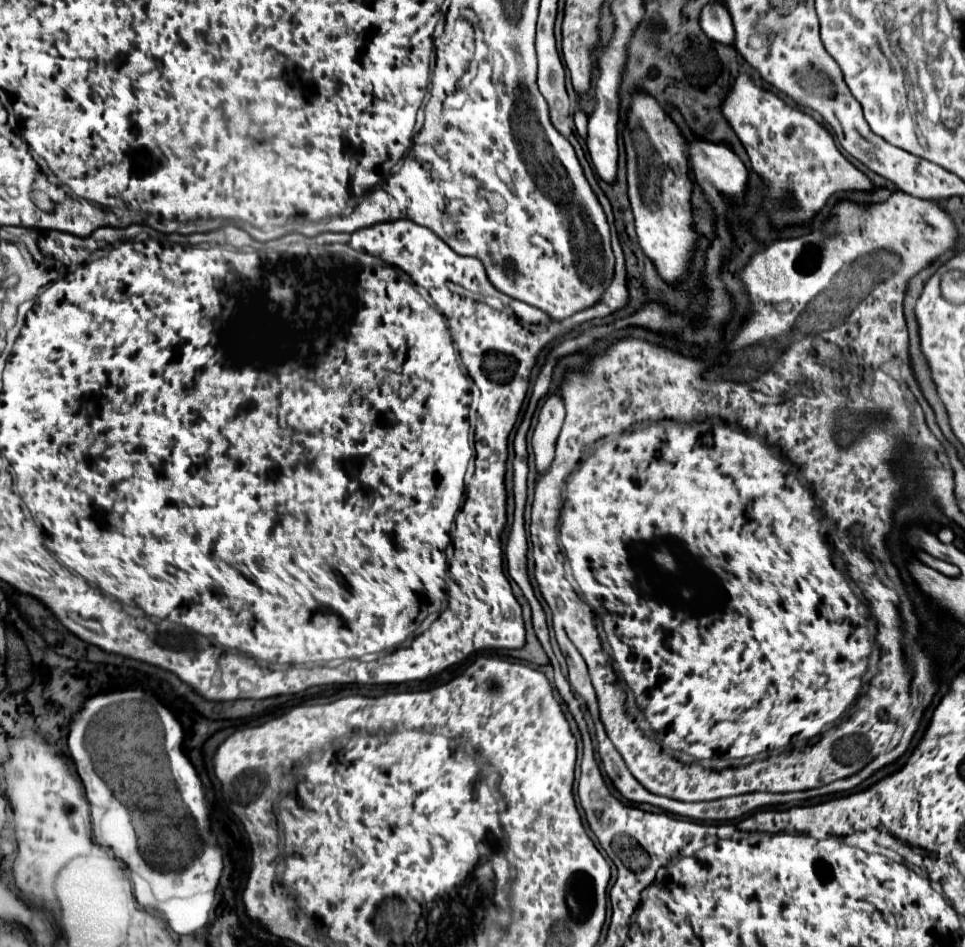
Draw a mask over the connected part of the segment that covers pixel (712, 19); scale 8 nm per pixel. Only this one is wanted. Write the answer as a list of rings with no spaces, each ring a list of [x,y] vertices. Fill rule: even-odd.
[[[707,3],[707,7],[703,7],[701,27],[705,35],[715,39],[717,43],[723,43],[723,45],[735,43],[735,31],[733,31],[729,11],[719,3]]]

